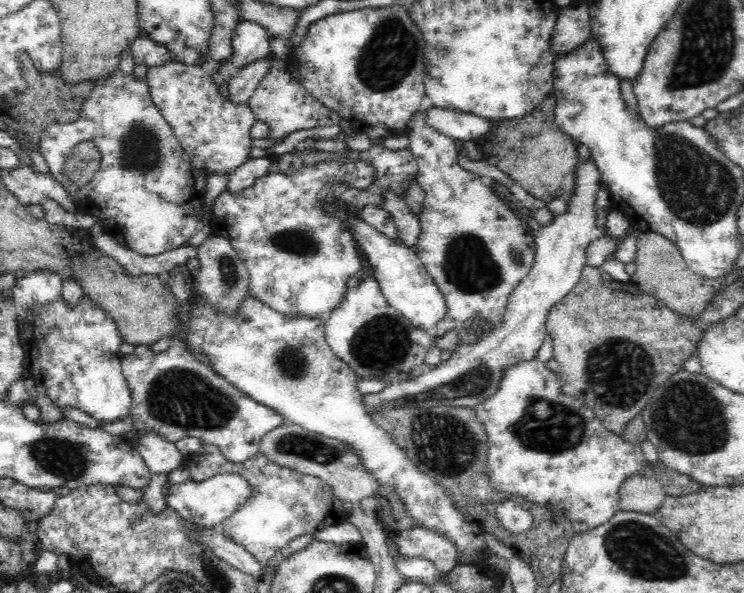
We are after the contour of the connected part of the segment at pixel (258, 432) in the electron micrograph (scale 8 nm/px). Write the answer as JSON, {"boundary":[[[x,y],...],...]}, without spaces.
{"boundary":[[[173,342],[171,347],[163,352],[154,352],[150,345],[135,345],[133,354],[122,357],[121,367],[132,395],[129,416],[132,418],[133,432],[160,431],[166,439],[174,443],[184,436],[192,436],[200,439],[202,443],[218,446],[230,462],[244,462],[258,454],[260,441],[267,432],[286,422],[278,411],[254,402],[254,399],[216,374],[209,364],[188,352],[186,348],[181,348],[177,342]]]}

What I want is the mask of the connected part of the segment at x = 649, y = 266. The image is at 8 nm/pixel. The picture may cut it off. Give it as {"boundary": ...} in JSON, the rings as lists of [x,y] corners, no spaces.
{"boundary":[[[642,231],[637,239],[637,251],[633,260],[636,270],[631,276],[636,287],[644,293],[655,296],[681,316],[700,318],[709,302],[725,288],[720,279],[709,278],[690,270],[676,243],[664,234],[657,231]]]}

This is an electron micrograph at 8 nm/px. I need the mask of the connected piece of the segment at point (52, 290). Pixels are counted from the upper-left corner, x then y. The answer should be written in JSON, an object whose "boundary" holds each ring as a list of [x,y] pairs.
{"boundary":[[[35,269],[24,276],[12,288],[13,299],[19,310],[36,303],[50,302],[61,294],[64,275],[52,269]]]}

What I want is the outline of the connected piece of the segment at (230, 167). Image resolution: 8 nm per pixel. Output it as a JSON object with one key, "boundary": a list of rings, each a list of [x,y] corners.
{"boundary":[[[179,61],[148,67],[146,83],[154,105],[173,127],[175,137],[190,155],[192,165],[205,175],[232,174],[249,158],[253,138],[250,128],[257,121],[249,104],[234,105],[223,98],[206,67]]]}

